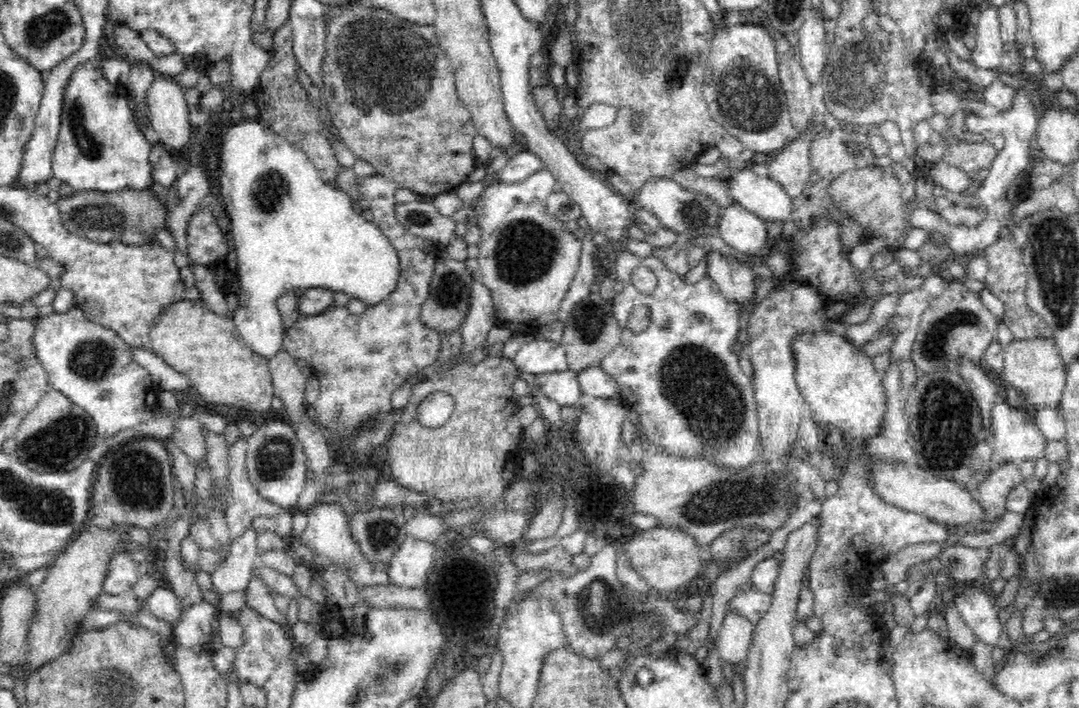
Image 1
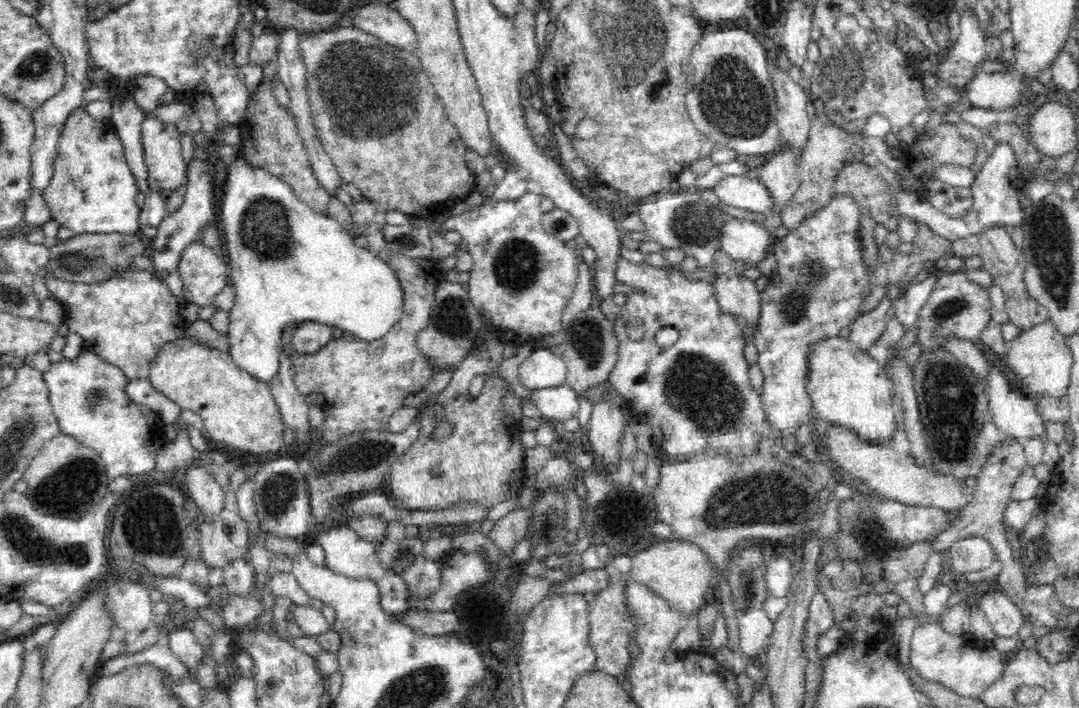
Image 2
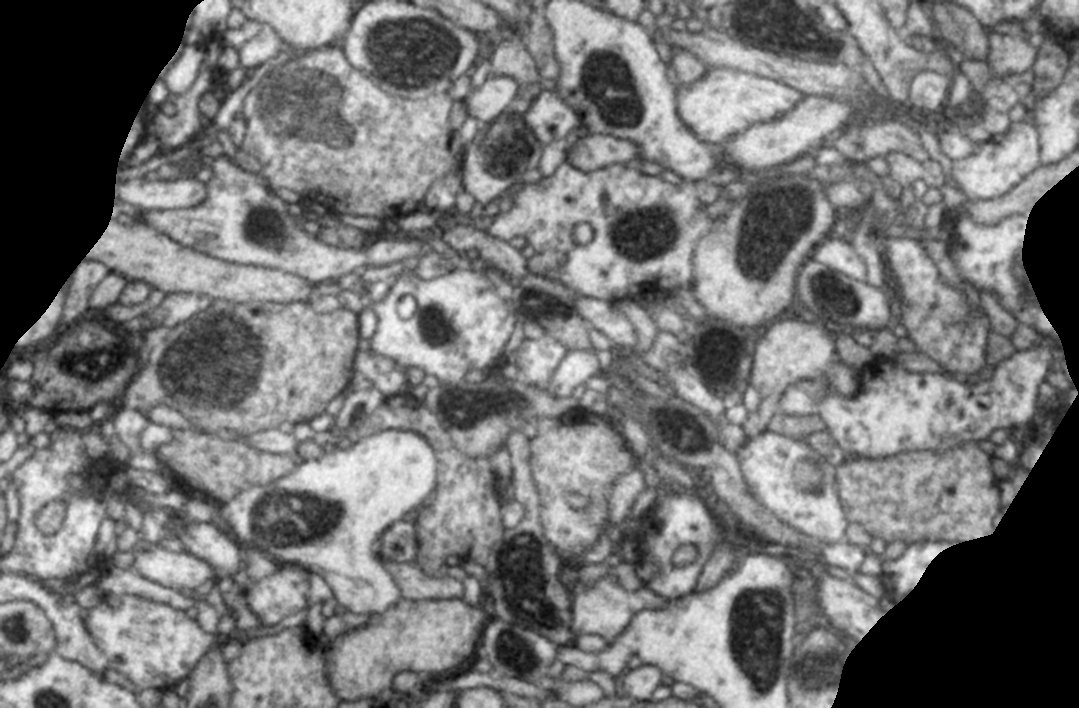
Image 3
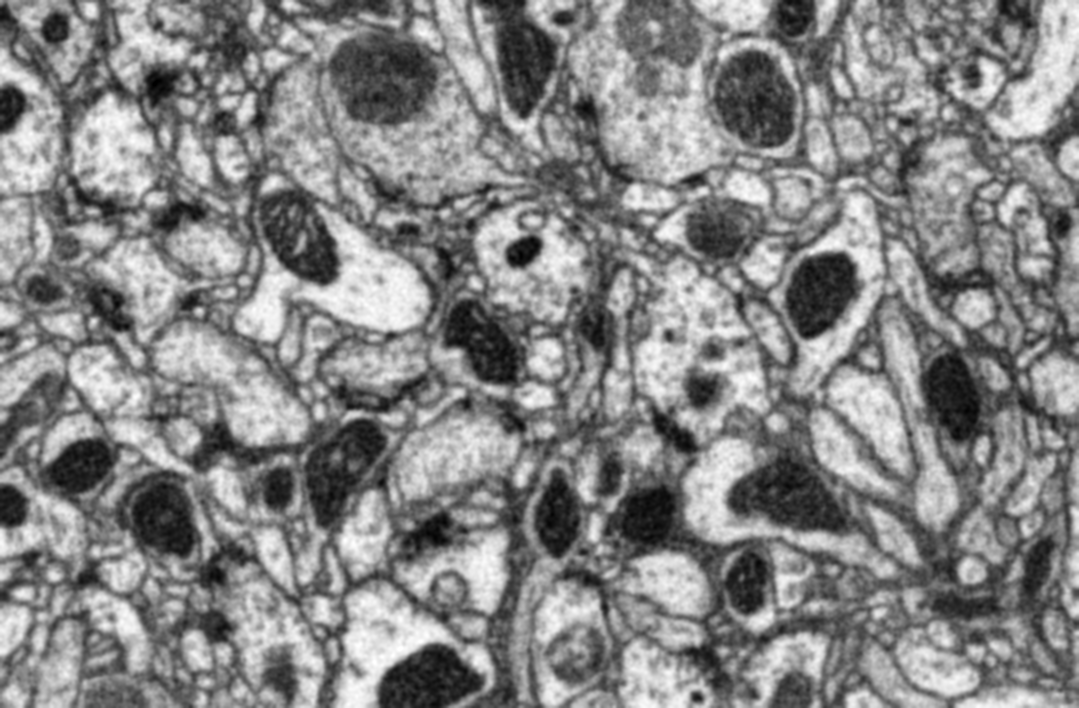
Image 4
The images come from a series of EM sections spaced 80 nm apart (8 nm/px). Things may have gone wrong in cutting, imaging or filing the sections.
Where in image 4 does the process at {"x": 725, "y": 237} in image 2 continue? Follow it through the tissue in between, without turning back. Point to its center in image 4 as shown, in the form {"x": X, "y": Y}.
{"x": 762, "y": 267}

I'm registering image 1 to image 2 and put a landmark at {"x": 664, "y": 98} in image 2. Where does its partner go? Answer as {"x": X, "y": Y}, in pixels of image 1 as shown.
{"x": 678, "y": 88}

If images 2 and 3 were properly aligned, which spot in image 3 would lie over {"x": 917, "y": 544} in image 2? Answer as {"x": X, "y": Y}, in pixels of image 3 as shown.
{"x": 890, "y": 129}

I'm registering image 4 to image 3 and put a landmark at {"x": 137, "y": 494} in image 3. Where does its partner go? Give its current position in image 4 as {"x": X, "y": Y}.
{"x": 233, "y": 79}

